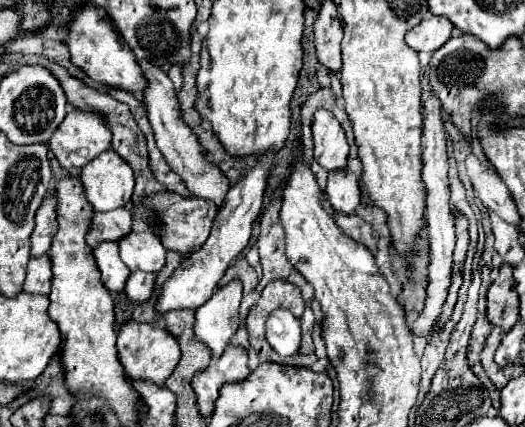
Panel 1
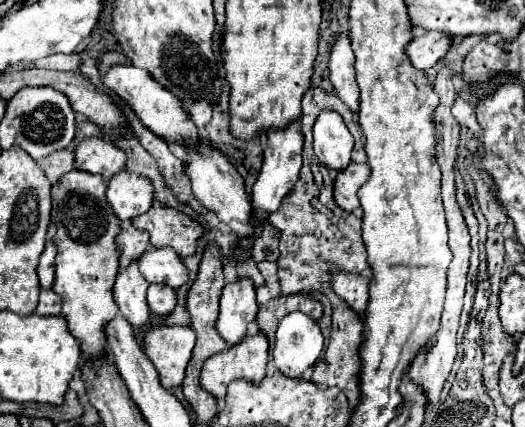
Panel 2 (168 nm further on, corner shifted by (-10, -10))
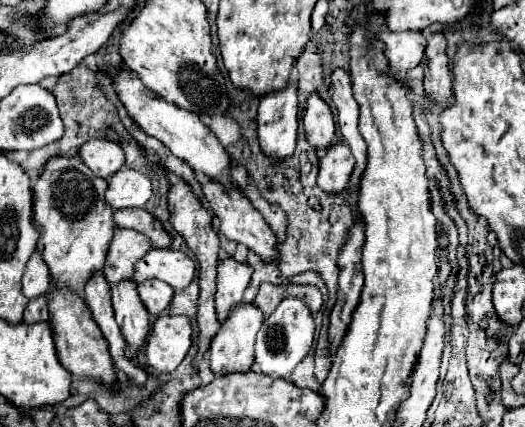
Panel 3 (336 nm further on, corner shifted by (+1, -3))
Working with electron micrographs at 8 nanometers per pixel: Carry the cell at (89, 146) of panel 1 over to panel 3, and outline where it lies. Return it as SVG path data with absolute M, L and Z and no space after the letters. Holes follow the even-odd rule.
M91 139L81 149L79 155L83 163L103 179L109 179L111 173L117 173L125 165L125 155L119 143L107 139Z

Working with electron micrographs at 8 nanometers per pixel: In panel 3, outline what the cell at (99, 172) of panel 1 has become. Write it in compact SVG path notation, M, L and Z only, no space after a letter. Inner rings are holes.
M121 169L109 179L107 189L107 203L113 209L125 209L125 207L143 207L151 197L151 181L133 171L133 169Z

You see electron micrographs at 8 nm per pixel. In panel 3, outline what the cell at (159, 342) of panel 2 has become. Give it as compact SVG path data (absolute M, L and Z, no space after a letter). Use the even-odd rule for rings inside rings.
M161 315L147 337L147 365L159 373L179 367L191 347L191 319L185 315Z

